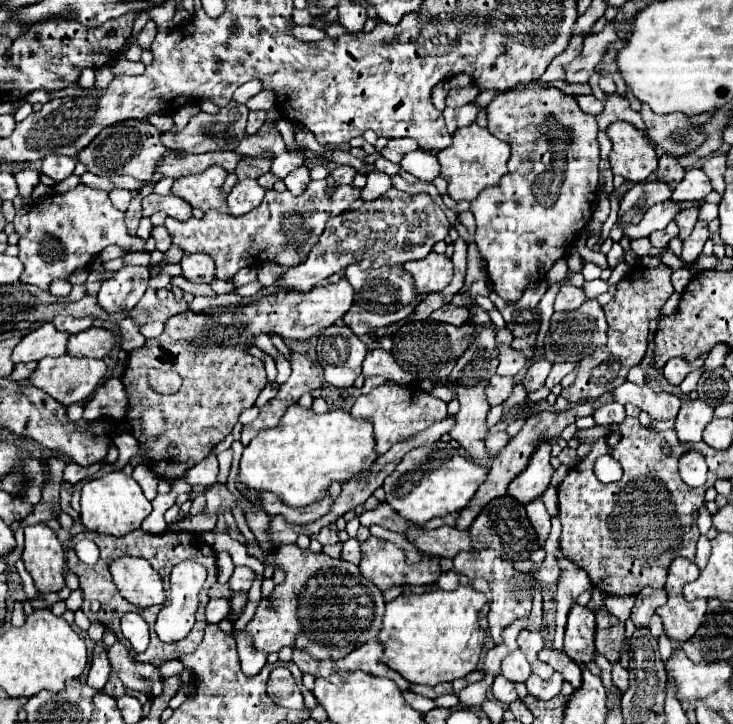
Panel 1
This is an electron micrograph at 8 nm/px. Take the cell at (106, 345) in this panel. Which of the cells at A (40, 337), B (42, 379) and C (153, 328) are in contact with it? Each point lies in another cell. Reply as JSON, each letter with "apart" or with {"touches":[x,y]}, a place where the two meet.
{"A":{"touches":[67,344]},"B":{"touches":[85,356]},"C":"apart"}

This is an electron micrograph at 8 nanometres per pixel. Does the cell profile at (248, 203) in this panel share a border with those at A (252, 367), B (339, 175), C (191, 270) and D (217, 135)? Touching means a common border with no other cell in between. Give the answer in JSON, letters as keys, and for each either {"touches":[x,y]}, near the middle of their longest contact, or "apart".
{"A":"apart","B":"apart","C":"apart","D":"apart"}

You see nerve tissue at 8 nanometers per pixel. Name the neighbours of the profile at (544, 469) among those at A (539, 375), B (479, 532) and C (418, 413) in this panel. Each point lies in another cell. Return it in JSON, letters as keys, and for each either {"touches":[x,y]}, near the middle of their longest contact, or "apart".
{"A":"apart","B":{"touches":[515,498]},"C":"apart"}

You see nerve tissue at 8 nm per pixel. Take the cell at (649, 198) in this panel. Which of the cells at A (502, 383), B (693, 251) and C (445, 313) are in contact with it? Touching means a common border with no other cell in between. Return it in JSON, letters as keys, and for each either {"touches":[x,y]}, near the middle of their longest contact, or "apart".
{"A":"apart","B":"apart","C":"apart"}

